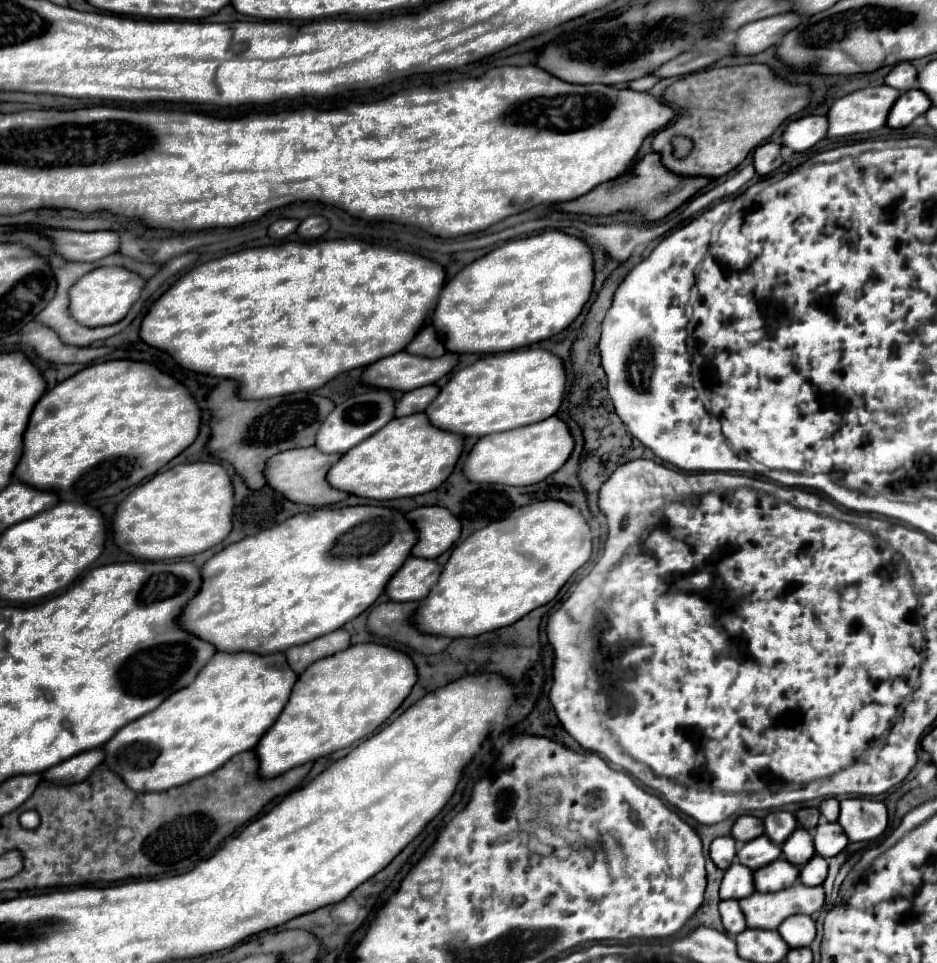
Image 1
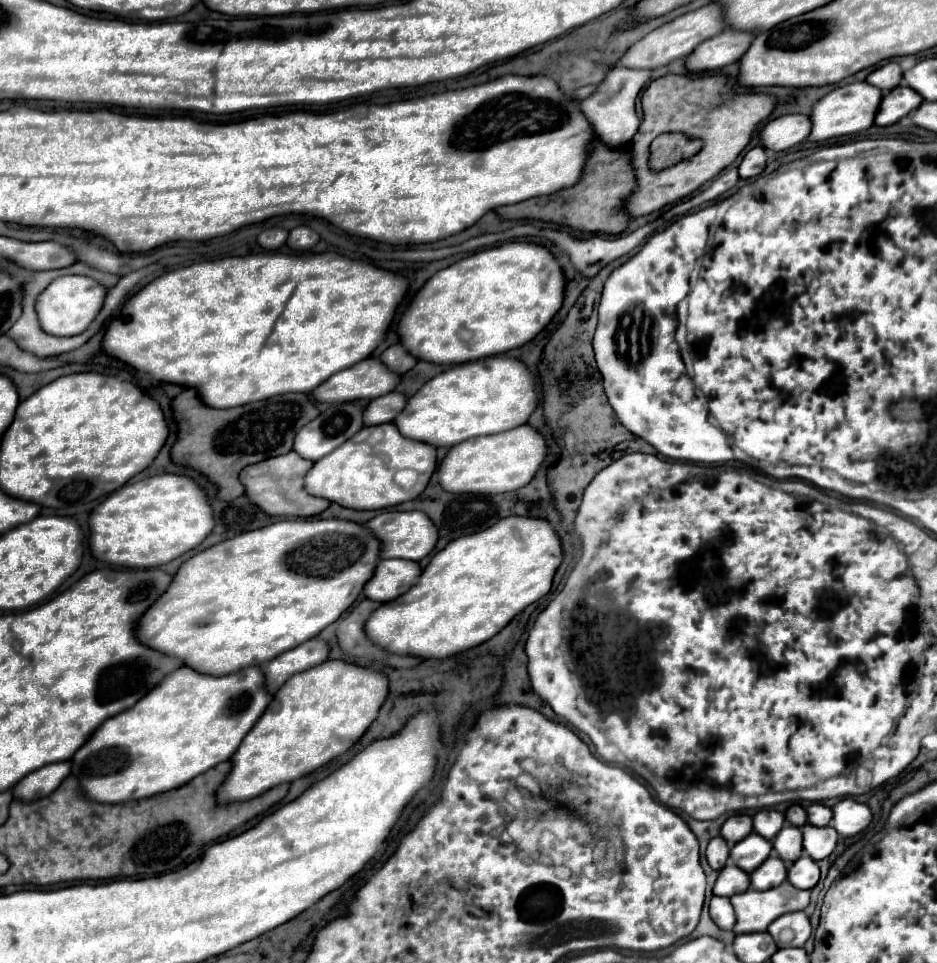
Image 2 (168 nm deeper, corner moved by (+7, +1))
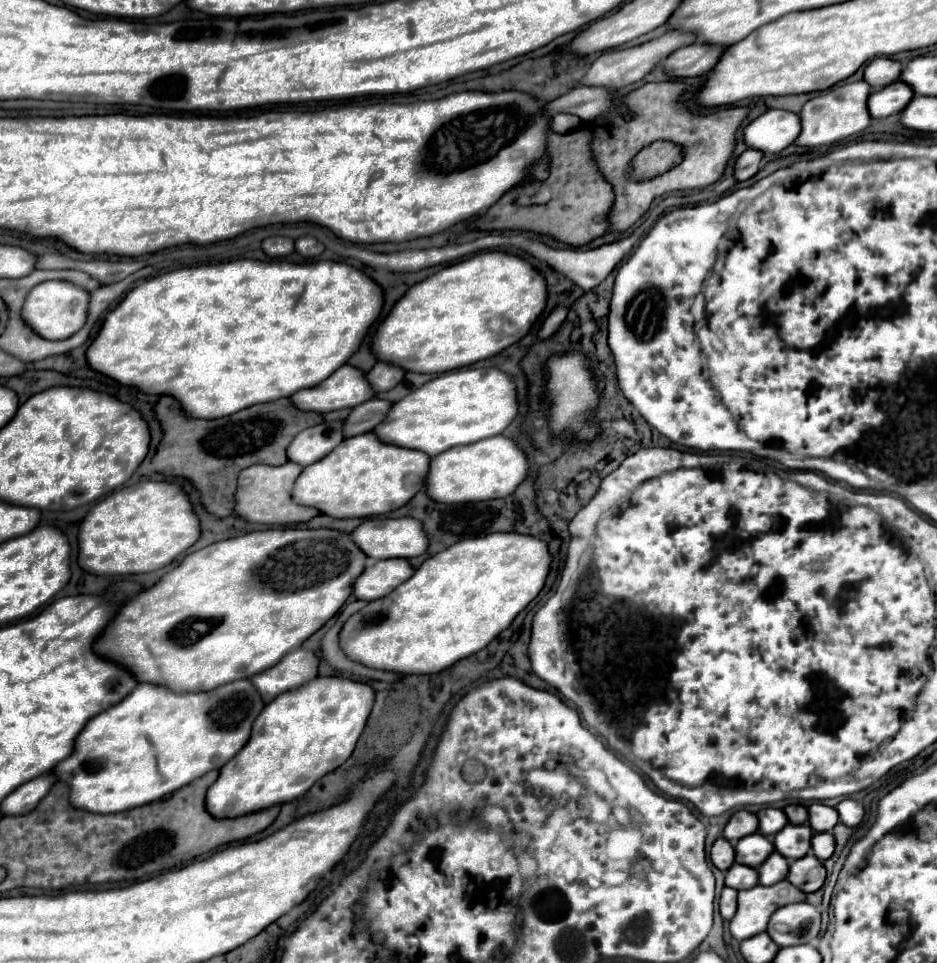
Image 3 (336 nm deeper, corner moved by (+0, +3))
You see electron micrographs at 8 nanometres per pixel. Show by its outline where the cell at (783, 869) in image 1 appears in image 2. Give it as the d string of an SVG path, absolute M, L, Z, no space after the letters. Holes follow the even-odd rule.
M770 856L762 866L750 874L750 886L754 890L770 890L786 880L786 864L778 856Z

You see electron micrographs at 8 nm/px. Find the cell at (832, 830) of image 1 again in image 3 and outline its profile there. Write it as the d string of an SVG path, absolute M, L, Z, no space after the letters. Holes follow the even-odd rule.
M819 832L811 840L811 848L819 860L827 860L835 852L835 836L831 832Z

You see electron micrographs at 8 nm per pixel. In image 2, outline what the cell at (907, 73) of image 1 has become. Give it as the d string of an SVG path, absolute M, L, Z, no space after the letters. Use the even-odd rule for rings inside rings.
M888 62L888 64L876 68L872 74L868 74L866 82L880 88L882 92L888 92L902 82L902 70L896 62Z

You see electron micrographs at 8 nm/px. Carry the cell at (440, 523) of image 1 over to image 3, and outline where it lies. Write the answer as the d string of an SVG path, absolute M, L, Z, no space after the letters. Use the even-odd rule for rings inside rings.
M369 518L353 530L369 558L415 558L425 554L429 538L417 518Z

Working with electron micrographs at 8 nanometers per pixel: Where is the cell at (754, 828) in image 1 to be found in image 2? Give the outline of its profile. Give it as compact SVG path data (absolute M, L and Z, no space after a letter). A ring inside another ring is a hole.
M746 814L730 816L722 826L722 838L732 846L752 832L752 818Z

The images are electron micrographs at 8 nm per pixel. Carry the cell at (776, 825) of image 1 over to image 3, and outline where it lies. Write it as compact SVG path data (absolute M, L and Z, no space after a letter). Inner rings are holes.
M763 808L759 810L759 832L763 836L775 836L789 820L783 810L779 808Z

